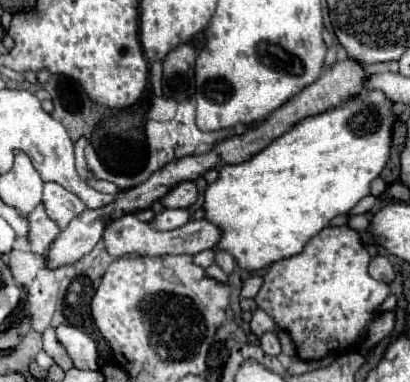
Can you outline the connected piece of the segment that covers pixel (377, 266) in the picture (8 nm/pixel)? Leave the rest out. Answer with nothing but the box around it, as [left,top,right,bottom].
[368,255,394,283]

